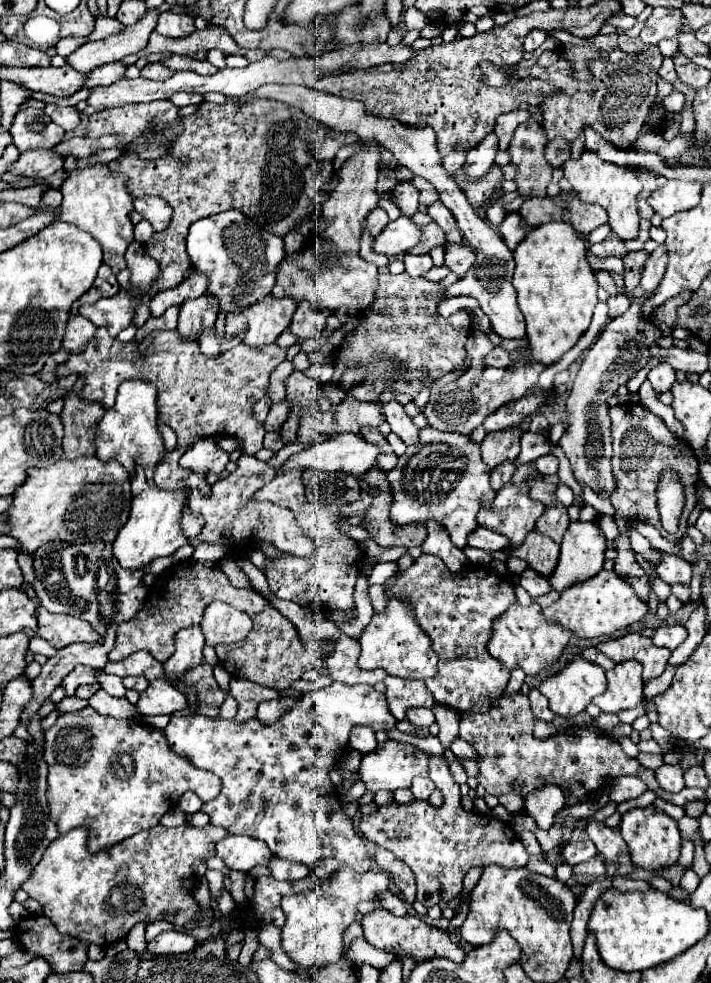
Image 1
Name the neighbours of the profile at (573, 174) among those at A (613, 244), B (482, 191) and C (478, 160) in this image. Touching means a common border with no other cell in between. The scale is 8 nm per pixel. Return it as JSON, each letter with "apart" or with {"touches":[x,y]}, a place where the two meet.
{"A":{"touches":[618,236]},"B":"apart","C":"apart"}

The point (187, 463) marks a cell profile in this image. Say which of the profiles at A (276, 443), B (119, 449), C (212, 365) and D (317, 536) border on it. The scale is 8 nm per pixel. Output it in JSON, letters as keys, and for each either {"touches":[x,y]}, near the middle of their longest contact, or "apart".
{"A":"apart","B":"apart","C":{"touches":[197,440]},"D":"apart"}

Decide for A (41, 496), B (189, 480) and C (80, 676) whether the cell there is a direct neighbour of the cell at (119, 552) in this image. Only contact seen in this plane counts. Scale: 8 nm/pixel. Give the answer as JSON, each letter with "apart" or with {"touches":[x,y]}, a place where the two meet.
{"A":{"touches":[126,520]},"B":{"touches":[169,490]},"C":"apart"}

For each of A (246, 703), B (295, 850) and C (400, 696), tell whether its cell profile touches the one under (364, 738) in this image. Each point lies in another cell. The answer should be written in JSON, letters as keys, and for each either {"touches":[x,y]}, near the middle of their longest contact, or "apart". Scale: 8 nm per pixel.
{"A":"apart","B":{"touches":[360,725]},"C":"apart"}

